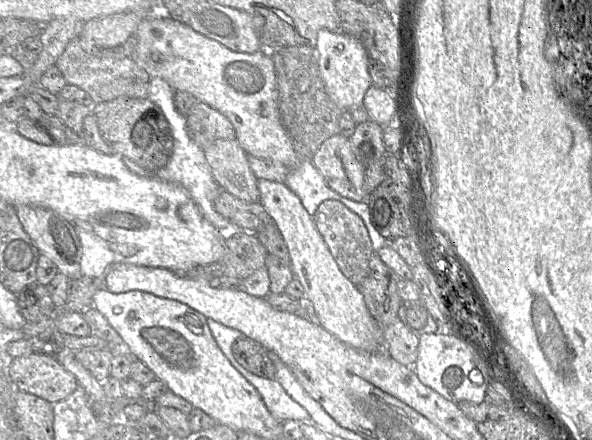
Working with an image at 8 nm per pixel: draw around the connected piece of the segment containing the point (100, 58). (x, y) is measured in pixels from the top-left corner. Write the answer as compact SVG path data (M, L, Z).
M79 37L72 40L55 66L62 73L68 85L75 85L86 91L95 104L117 98L148 98L151 76L127 55L94 55L87 52Z

